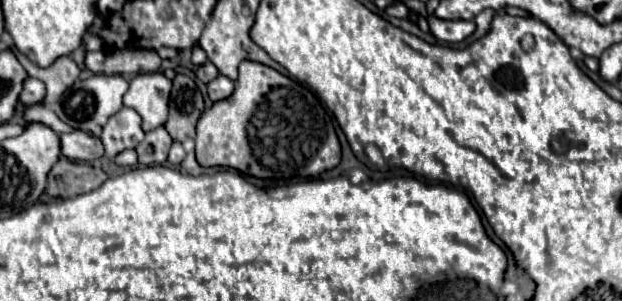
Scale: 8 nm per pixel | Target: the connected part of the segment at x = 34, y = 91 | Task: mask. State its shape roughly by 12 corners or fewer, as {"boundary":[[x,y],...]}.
{"boundary":[[27,79],[21,103],[35,105],[45,99],[45,83]]}

